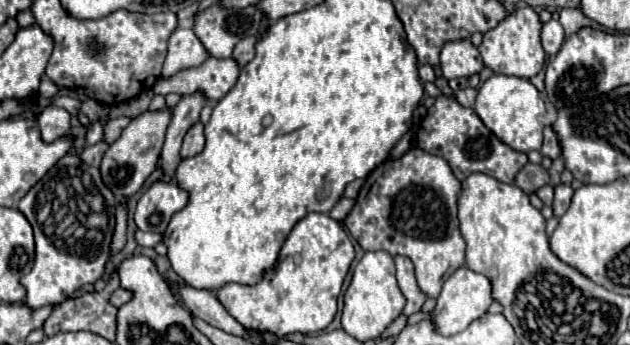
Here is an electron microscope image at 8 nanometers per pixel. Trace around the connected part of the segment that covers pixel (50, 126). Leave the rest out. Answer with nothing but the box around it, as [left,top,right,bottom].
[37,105,71,143]

